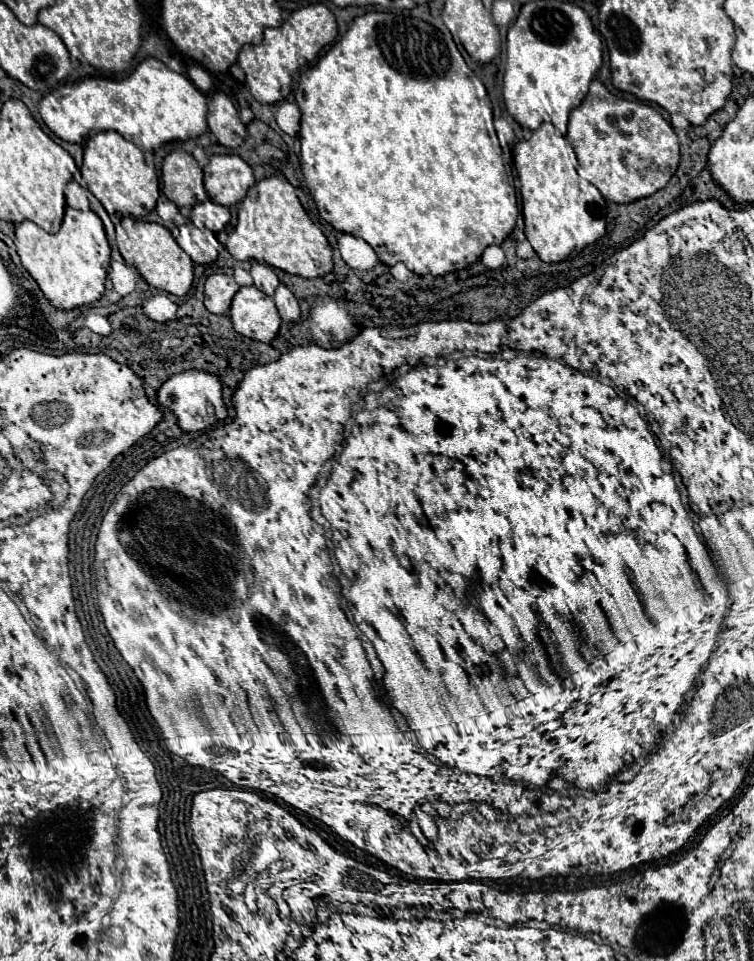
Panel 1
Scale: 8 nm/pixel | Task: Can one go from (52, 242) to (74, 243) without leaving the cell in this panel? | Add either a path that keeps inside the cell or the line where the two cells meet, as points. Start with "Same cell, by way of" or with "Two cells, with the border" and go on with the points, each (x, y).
Same cell, by way of (66, 246)

